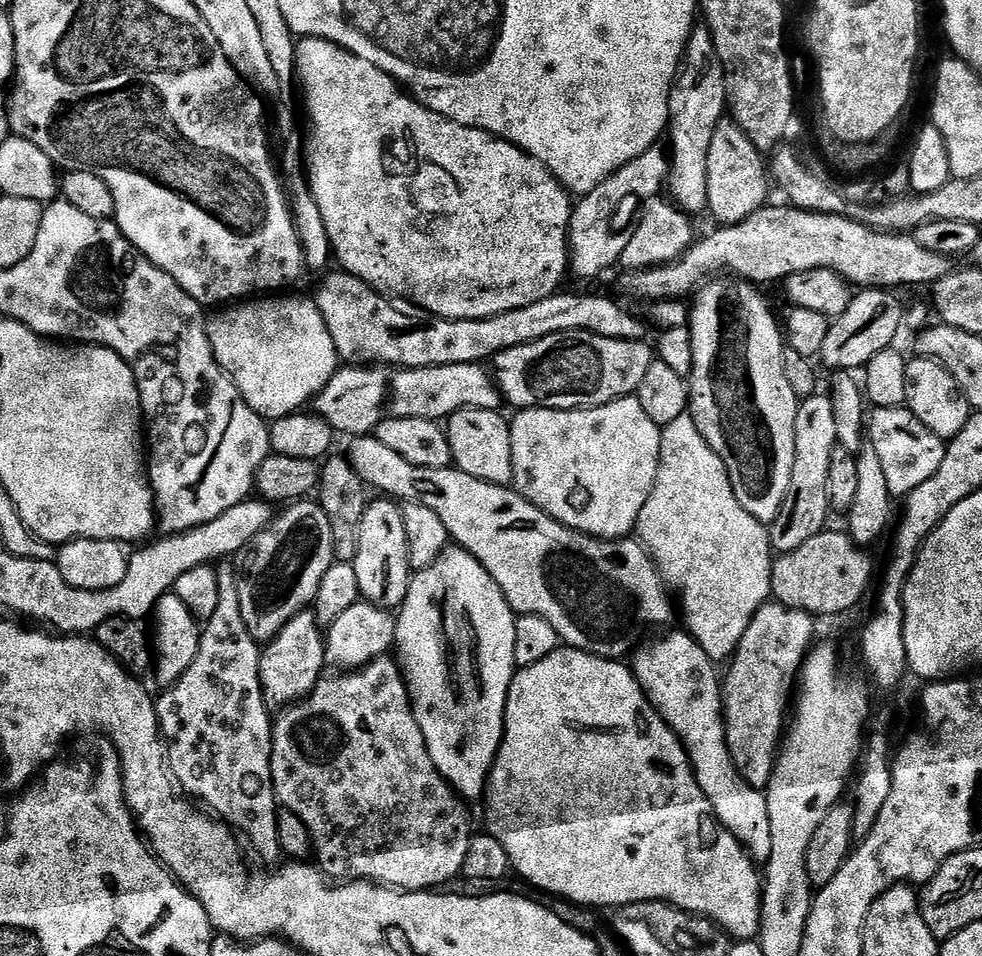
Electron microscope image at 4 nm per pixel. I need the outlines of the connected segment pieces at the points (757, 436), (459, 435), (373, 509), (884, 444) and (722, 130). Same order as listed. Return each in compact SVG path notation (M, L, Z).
M713 278L699 292L695 293L694 301L696 300L696 305L693 303L690 308L690 327L692 330L692 341L694 342L694 366L692 367L692 375L688 386L688 402L690 405L690 414L702 434L702 438L706 438L706 442L716 451L718 458L722 458L722 462L728 471L730 486L734 486L734 494L738 498L738 502L742 502L742 506L750 514L754 514L754 518L758 518L758 522L762 522L766 526L771 526L782 510L782 502L786 498L786 490L790 486L790 474L794 470L798 399L796 397L796 391L791 388L790 378L787 377L786 366L784 365L786 336L782 331L781 321L780 324L776 321L775 314L768 309L767 298L760 292L763 291L750 280Z
M459 408L446 421L446 433L452 451L452 464L479 480L491 484L513 483L512 425L495 408Z
M376 498L368 505L362 518L360 527L360 545L355 558L356 573L358 574L358 586L360 595L367 603L377 604L379 608L389 610L399 609L404 603L408 593L408 581L410 579L410 569L408 566L408 543L406 542L406 526L404 525L404 513L399 503L388 498Z
M906 406L873 407L866 420L866 436L878 452L892 498L903 498L918 490L918 486L922 486L922 482L926 482L926 478L930 478L937 472L938 466L942 466L946 442L938 438L934 430L922 426L922 422L918 422L918 418L914 418Z
M721 122L714 134L714 142L710 144L710 158L708 159L707 211L712 212L713 218L717 220L715 223L720 226L737 224L765 207L769 203L768 184L770 185L770 172L760 149L754 146L754 142L750 142L750 138L735 122Z

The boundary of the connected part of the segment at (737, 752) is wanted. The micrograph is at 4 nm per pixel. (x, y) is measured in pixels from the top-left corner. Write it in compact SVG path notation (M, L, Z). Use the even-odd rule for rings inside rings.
M775 602L763 604L758 614L754 614L750 626L746 626L746 634L742 634L742 642L727 665L728 673L723 673L726 742L730 746L734 766L738 766L738 774L742 774L742 778L746 778L746 782L750 782L750 786L755 788L767 789L768 779L772 776L772 767L775 766L776 757L782 747L786 721L790 716L790 701L798 684L800 670L817 639L816 624L817 621L809 612L787 608L785 604Z

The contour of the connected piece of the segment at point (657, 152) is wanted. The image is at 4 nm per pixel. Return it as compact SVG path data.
M663 147L651 148L646 154L634 158L626 166L622 166L606 182L589 192L587 196L579 197L578 203L572 210L572 221L568 227L568 251L570 253L570 272L574 277L581 276L584 280L592 280L600 276L611 264L620 264L620 255L632 237L633 225L616 224L624 204L631 200L643 202L653 200L661 195L668 178L670 156Z

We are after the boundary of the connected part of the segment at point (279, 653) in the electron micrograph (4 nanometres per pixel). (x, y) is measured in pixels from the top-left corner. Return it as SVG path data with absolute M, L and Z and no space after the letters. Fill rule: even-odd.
M315 611L300 612L290 622L286 622L284 629L273 640L267 641L268 648L259 653L260 685L264 691L264 703L269 709L283 710L309 696L316 688L316 683L325 675L326 661L324 659L324 637L321 625L316 623Z

